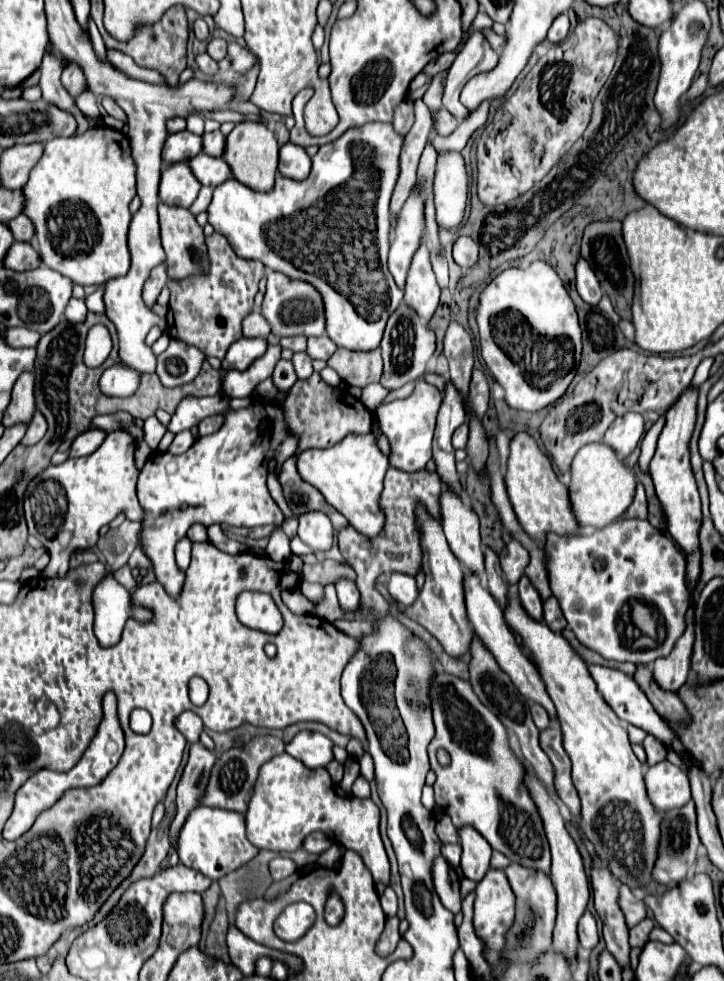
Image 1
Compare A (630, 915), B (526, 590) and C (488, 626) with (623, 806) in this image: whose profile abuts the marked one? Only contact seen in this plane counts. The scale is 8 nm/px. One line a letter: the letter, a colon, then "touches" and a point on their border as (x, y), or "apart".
A: touches (627, 885)
B: touches (525, 610)
C: touches (543, 681)

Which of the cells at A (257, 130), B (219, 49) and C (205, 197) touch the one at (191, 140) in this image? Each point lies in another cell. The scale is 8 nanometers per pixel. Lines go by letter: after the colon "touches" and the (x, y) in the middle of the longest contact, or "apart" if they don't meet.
A: apart
B: apart
C: apart

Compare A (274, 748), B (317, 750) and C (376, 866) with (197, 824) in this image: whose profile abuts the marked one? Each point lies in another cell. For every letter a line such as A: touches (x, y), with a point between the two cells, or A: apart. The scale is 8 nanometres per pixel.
A: touches (223, 809)
B: apart
C: touches (247, 836)

